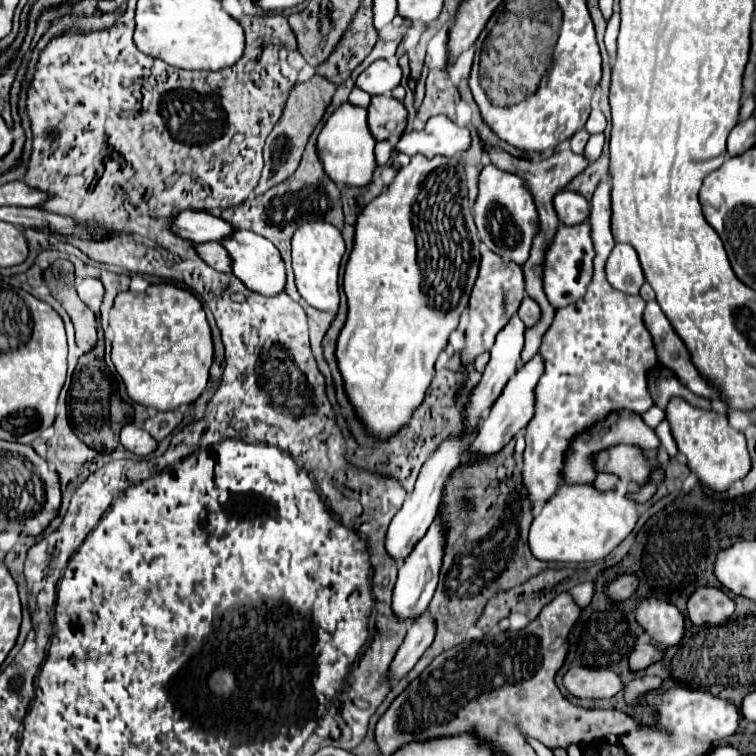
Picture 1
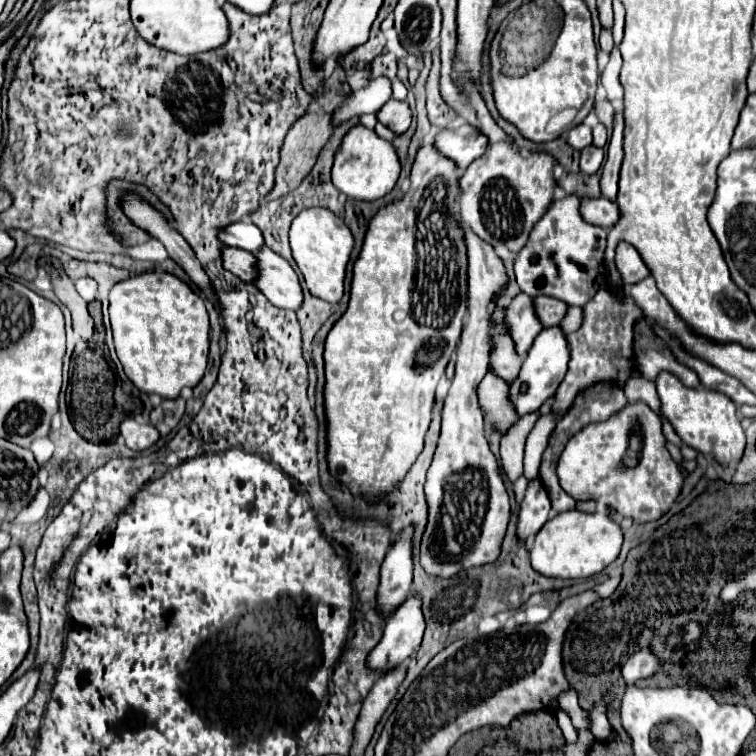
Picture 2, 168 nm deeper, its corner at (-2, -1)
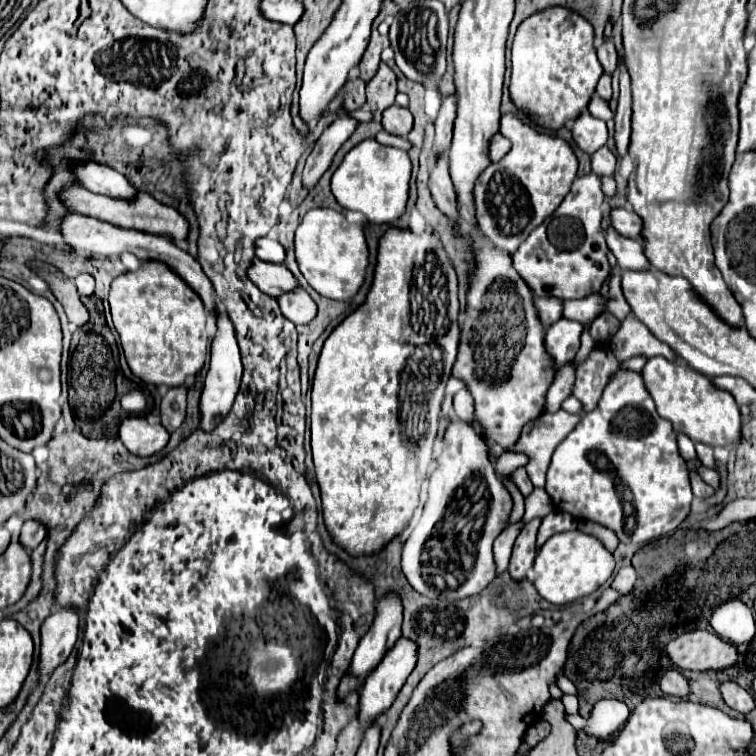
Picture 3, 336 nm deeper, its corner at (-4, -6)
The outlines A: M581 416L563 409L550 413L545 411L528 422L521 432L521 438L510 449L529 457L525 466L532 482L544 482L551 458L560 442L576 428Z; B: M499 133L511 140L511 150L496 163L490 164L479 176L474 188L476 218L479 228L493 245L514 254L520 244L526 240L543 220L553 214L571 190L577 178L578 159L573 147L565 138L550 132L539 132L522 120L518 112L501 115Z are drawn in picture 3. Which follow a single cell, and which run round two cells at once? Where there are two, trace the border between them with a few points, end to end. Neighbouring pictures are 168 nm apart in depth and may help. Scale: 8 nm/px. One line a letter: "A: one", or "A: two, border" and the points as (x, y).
A: one
B: one

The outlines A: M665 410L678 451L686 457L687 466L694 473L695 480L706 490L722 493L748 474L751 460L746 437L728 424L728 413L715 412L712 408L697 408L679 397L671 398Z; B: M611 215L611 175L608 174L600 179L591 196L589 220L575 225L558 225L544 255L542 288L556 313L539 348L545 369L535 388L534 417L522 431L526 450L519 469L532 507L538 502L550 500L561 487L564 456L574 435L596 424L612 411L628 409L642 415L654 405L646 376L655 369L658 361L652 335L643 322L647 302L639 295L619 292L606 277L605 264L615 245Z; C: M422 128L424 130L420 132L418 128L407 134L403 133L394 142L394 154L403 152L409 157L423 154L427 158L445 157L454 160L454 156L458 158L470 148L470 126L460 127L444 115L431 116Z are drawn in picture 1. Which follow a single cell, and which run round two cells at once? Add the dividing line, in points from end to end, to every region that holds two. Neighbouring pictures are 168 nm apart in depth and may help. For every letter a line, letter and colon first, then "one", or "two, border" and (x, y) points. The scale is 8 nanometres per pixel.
A: one
B: two, border (587, 221), (594, 248), (592, 277), (580, 299), (556, 309)
C: one

